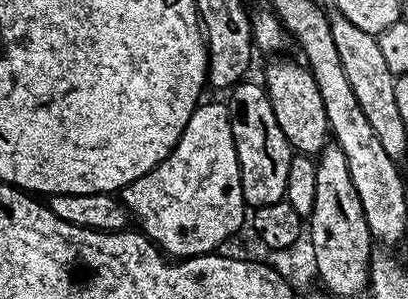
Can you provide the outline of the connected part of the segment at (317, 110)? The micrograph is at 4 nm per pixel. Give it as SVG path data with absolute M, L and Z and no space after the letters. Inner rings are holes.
M274 61L266 69L264 88L272 103L272 112L276 114L276 123L280 123L280 131L288 139L291 150L298 155L317 155L322 152L331 140L328 115L324 115L324 102L320 99L320 87L316 87L316 79L305 64L297 65L294 61Z

